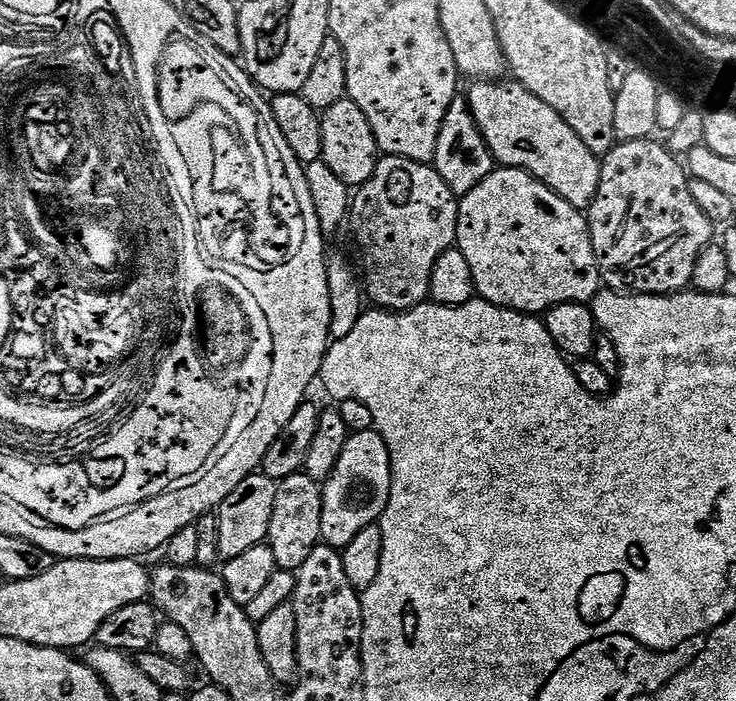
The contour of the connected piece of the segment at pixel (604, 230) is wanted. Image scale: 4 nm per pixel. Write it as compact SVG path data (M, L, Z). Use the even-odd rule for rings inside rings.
M655 139L647 140L625 140L617 143L615 148L610 149L607 156L603 157L600 166L600 181L598 182L598 194L594 198L594 202L586 209L586 219L588 229L590 230L590 238L594 246L594 254L596 255L596 264L600 267L601 281L611 291L621 294L650 294L651 296L668 296L672 292L685 291L691 285L694 278L694 262L698 262L698 254L702 254L702 250L707 244L713 243L714 226L710 222L710 218L706 218L706 214L702 214L702 209L694 202L694 194L690 194L690 179L685 165L680 164L675 155L669 152L663 143L655 144Z

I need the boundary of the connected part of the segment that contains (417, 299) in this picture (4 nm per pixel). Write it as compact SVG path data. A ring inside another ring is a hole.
M384 156L383 158L377 159L374 174L367 182L355 189L350 205L350 228L352 224L352 232L356 235L356 244L360 247L360 260L364 263L364 272L362 268L362 280L366 285L367 299L371 301L375 307L394 312L405 312L408 308L417 308L419 304L425 303L425 301L429 299L430 274L434 270L438 258L442 258L444 251L455 245L456 223L458 222L459 209L458 197L450 190L450 186L446 186L446 182L442 182L442 178L436 173L435 167L433 167L431 163L419 164L416 160L398 158L397 156Z

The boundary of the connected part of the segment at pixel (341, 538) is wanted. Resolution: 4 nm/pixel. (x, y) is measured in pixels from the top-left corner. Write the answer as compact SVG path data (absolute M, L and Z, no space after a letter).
M379 432L351 433L346 446L342 446L342 454L338 454L338 466L334 466L330 478L322 484L321 541L341 550L354 542L358 530L366 530L366 526L379 521L386 510L386 502L390 502L391 485L392 455Z

